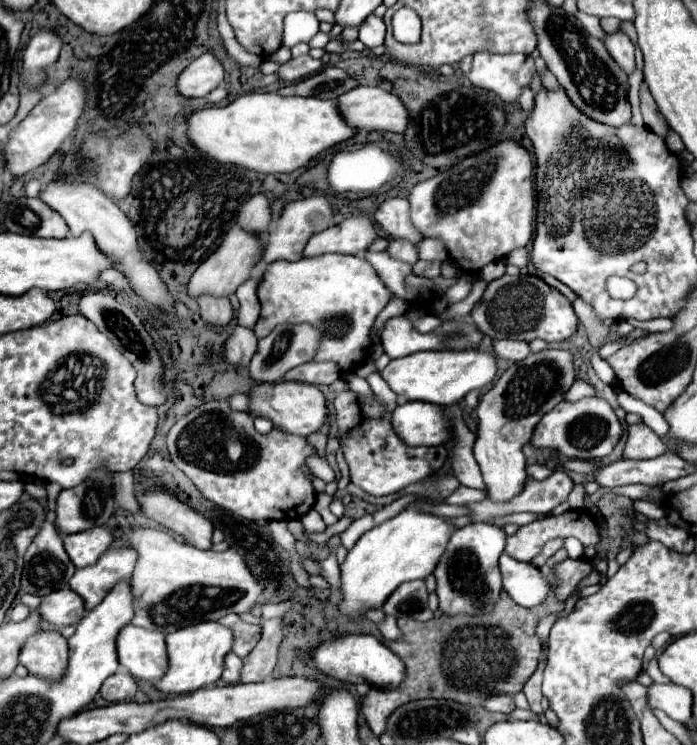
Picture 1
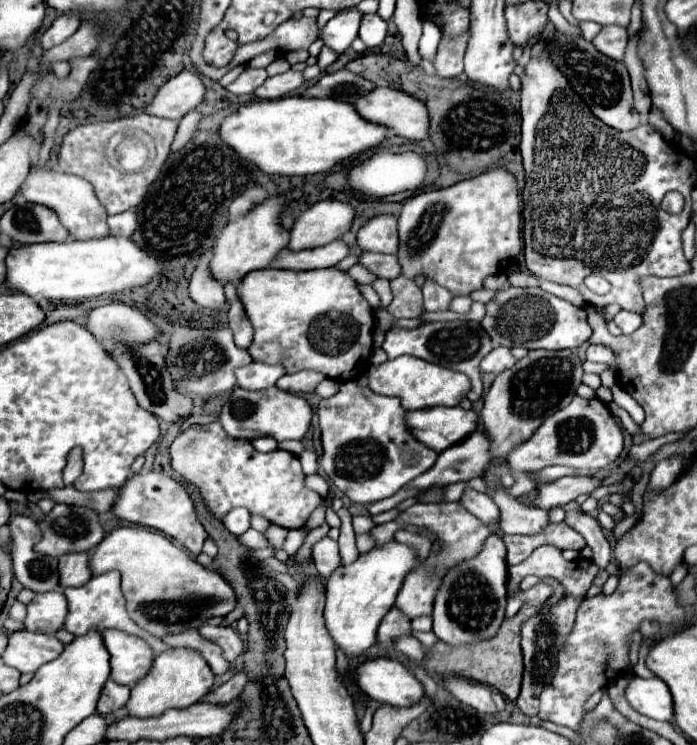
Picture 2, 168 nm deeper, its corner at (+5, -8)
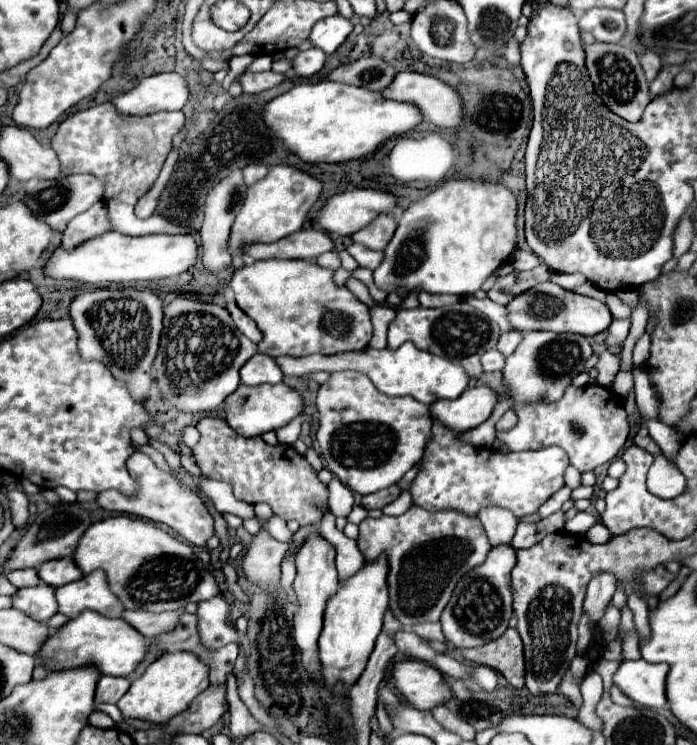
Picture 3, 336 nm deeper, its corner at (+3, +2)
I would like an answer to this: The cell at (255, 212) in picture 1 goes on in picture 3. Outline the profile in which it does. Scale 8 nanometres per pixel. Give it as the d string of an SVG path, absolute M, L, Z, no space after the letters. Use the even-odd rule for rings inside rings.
M248 164L248 168L244 168L244 180L248 186L252 186L256 180L264 178L266 174L268 174L266 164Z

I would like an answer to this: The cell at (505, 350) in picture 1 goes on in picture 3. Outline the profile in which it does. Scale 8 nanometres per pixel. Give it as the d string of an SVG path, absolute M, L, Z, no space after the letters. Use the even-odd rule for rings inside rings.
M498 350L484 352L484 356L482 356L480 362L482 362L484 372L496 372L496 370L502 370L504 368L504 356Z

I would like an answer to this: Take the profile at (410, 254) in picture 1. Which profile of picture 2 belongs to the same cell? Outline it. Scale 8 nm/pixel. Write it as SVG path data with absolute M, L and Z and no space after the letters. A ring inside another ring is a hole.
M364 252L360 256L360 264L366 266L370 272L374 272L378 278L394 280L402 276L402 266L398 266L396 254L376 254L376 252Z

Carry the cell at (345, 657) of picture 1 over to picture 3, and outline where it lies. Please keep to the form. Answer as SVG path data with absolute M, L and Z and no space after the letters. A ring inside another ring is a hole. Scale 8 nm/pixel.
M422 660L396 662L390 684L420 710L432 710L454 696L440 670L424 664Z

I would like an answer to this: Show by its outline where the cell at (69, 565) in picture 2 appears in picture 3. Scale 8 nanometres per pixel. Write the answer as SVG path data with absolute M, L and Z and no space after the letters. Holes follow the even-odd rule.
M62 558L62 560L44 562L38 570L38 576L44 584L50 584L50 586L58 588L58 586L64 586L68 582L80 580L82 572L80 572L80 568L76 568L72 558Z

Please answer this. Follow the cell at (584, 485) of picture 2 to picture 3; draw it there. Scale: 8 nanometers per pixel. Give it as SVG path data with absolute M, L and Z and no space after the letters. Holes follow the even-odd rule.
M438 420L432 422L432 436L424 450L422 460L418 462L418 474L410 486L412 502L424 510L456 510L466 516L478 516L482 508L498 506L506 508L516 518L528 516L538 512L538 508L564 486L564 470L568 466L568 456L562 452L562 448L550 446L542 450L528 450L528 452L506 452L490 450L490 448L474 448L470 442L460 440L460 432L452 432L450 428L442 426Z

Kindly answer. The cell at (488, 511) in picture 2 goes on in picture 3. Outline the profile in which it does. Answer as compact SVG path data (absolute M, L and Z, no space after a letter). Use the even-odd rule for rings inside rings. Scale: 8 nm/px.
M484 508L478 518L480 518L492 546L512 542L512 536L514 536L516 524L518 524L518 518L512 512L504 510L504 508Z

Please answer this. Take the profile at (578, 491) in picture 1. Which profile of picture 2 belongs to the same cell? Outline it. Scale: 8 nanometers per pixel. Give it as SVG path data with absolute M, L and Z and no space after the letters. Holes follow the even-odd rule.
M566 510L564 522L570 528L578 530L584 536L584 540L588 542L588 546L592 548L592 552L594 552L592 554L592 562L596 562L596 566L600 568L594 584L602 586L608 580L606 566L608 566L608 562L612 558L612 548L610 548L610 542L606 540L606 536L604 536L604 530L600 528L596 518L592 518L590 514L586 514L582 510Z

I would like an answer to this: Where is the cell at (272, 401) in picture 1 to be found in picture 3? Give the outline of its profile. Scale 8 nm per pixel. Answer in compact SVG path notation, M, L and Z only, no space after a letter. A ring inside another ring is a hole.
M284 382L280 384L258 384L258 386L244 386L240 384L236 392L224 400L224 412L226 412L226 422L242 436L252 438L260 436L270 430L278 430L284 424L288 424L292 418L296 418L302 412L302 396L288 388Z

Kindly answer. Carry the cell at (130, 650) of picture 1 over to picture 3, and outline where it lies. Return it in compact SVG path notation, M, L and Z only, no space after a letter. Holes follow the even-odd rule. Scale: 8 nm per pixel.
M80 612L76 620L68 620L44 640L36 652L36 664L44 666L46 672L94 666L100 675L128 676L144 660L146 650L146 638L132 630L130 624L124 624L122 618L108 618L96 612Z

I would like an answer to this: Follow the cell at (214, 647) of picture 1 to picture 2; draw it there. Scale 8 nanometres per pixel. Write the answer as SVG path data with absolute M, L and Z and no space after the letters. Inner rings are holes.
M170 648L156 656L152 670L146 678L142 678L130 692L130 700L126 704L130 716L148 718L158 716L168 708L188 708L202 698L202 694L210 692L214 686L214 674L208 662L198 654L198 650L190 648Z

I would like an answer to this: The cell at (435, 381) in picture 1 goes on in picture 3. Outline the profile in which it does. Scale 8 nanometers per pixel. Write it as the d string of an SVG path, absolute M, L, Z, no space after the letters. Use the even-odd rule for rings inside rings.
M404 342L398 350L364 348L364 352L344 352L344 354L334 354L334 356L312 354L312 356L304 356L304 358L280 356L274 360L286 376L308 376L318 370L326 370L326 372L358 370L358 372L364 372L374 382L374 386L380 392L384 392L386 396L412 396L418 402L428 404L428 406L434 404L436 400L442 400L442 398L454 400L468 386L468 374L464 372L464 368L458 368L450 360L440 358L432 352L418 350L412 342Z

